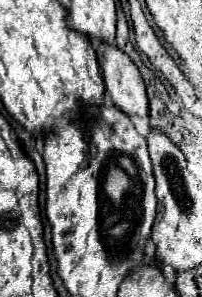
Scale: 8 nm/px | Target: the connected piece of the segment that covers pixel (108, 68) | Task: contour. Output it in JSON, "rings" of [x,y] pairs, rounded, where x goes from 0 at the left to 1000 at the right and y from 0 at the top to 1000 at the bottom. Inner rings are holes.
{"rings":[[[530,155],[500,202],[500,236],[559,357],[609,370],[609,384],[738,397],[738,337],[718,316],[718,283],[649,195],[599,168]]]}

